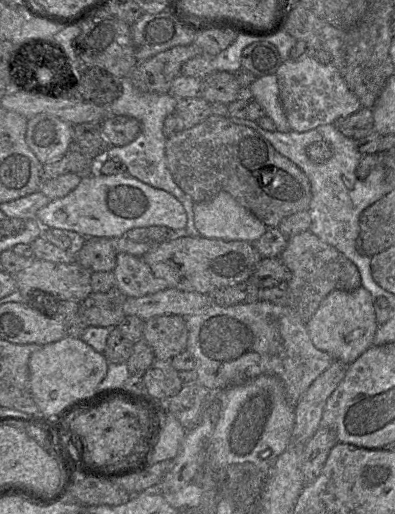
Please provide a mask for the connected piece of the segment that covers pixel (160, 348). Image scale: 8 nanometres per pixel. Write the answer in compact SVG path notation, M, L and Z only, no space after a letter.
M162 315L146 320L143 340L152 348L155 360L170 361L187 350L186 317Z

